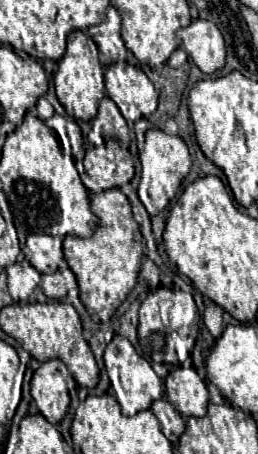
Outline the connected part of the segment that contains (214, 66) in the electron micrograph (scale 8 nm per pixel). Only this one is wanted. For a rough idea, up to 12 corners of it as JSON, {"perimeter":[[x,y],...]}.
{"perimeter":[[198,18],[178,36],[202,72],[224,66],[226,44],[216,24]]}

